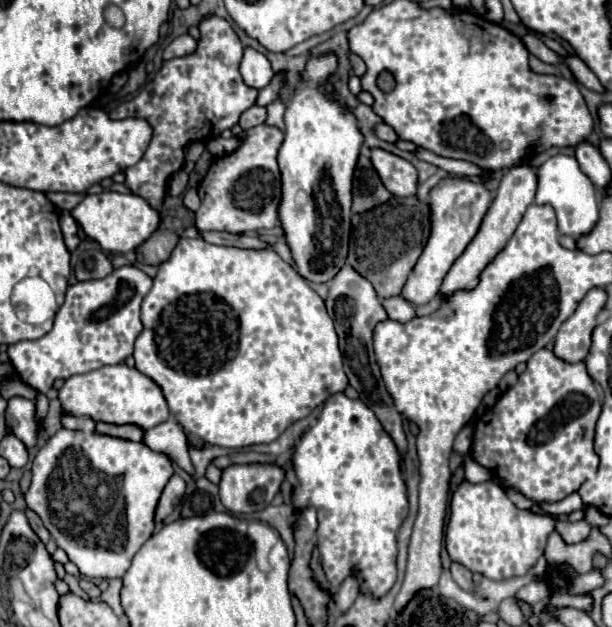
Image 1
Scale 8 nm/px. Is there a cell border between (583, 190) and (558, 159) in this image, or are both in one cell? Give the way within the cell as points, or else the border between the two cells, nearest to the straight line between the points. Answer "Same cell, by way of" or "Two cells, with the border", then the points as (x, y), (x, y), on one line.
Same cell, by way of (567, 175)

